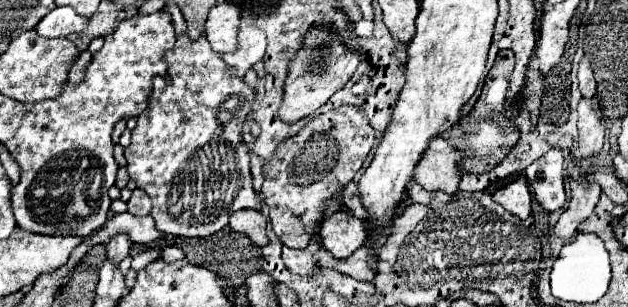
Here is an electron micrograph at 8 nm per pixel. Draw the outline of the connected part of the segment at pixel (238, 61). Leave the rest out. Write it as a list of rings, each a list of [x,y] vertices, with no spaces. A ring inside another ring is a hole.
[[[242,18],[240,34],[238,34],[238,50],[232,54],[224,54],[224,62],[236,68],[236,74],[244,76],[258,60],[262,60],[266,50],[266,36],[258,30],[250,18]]]

